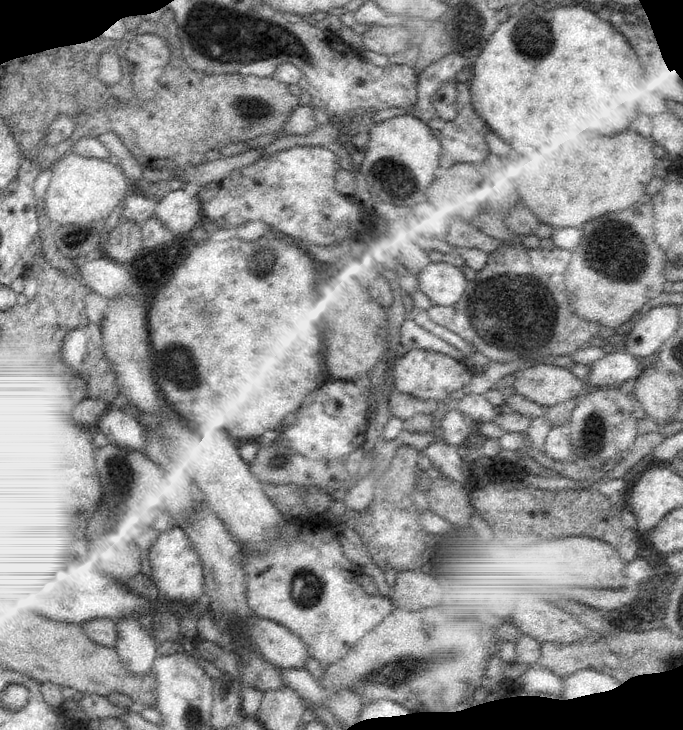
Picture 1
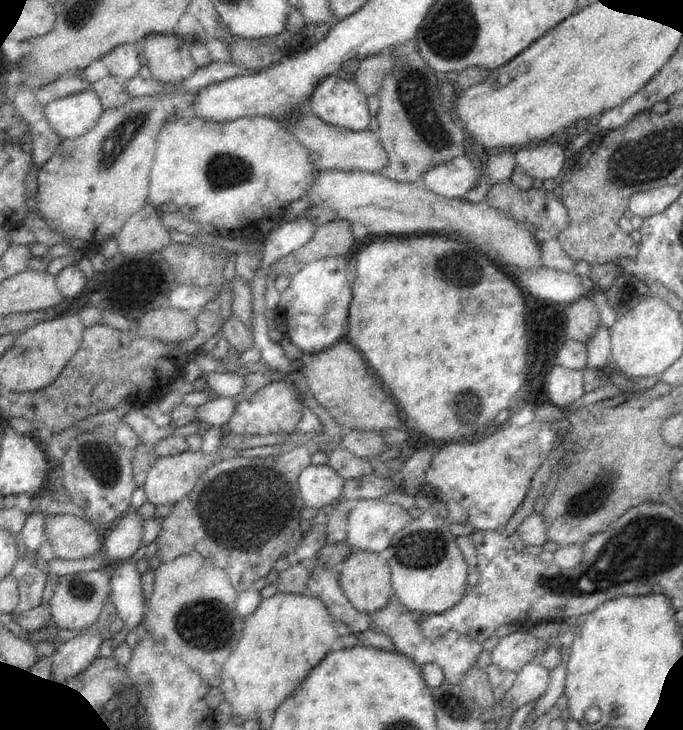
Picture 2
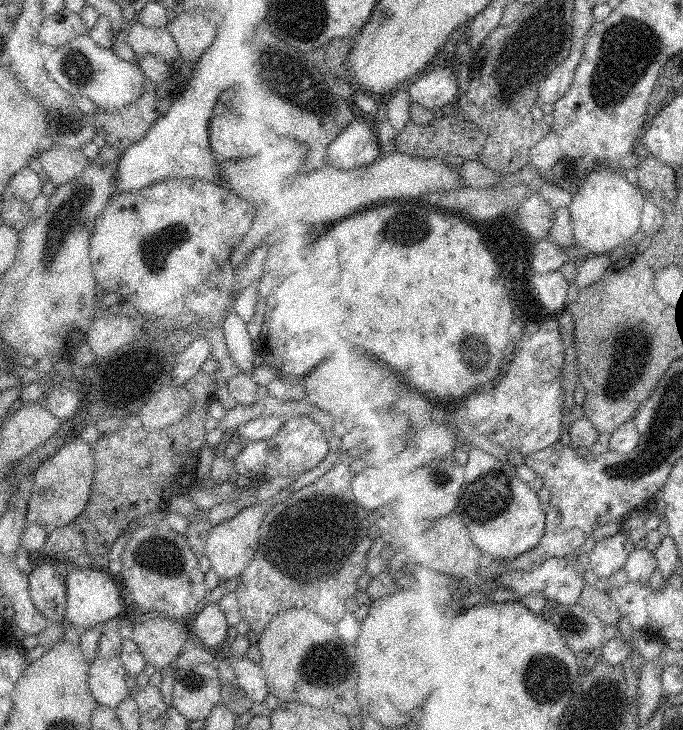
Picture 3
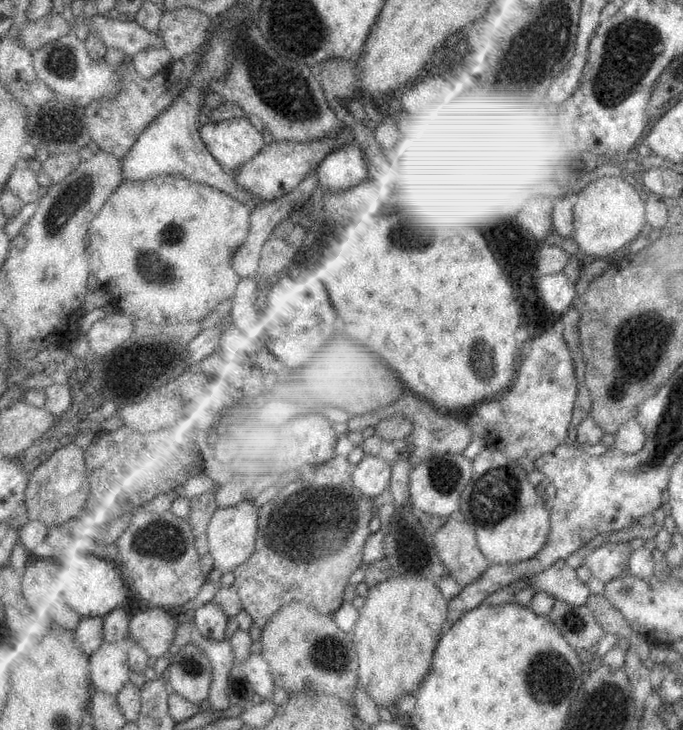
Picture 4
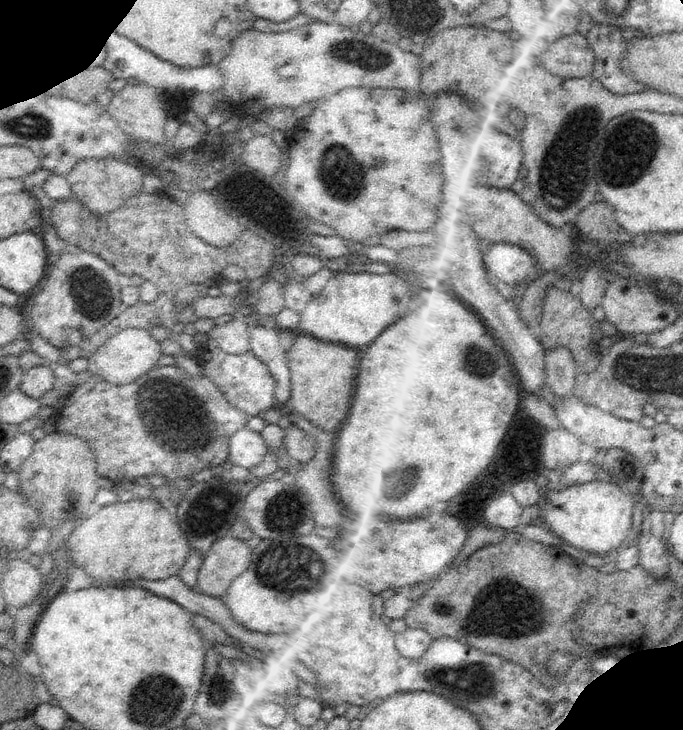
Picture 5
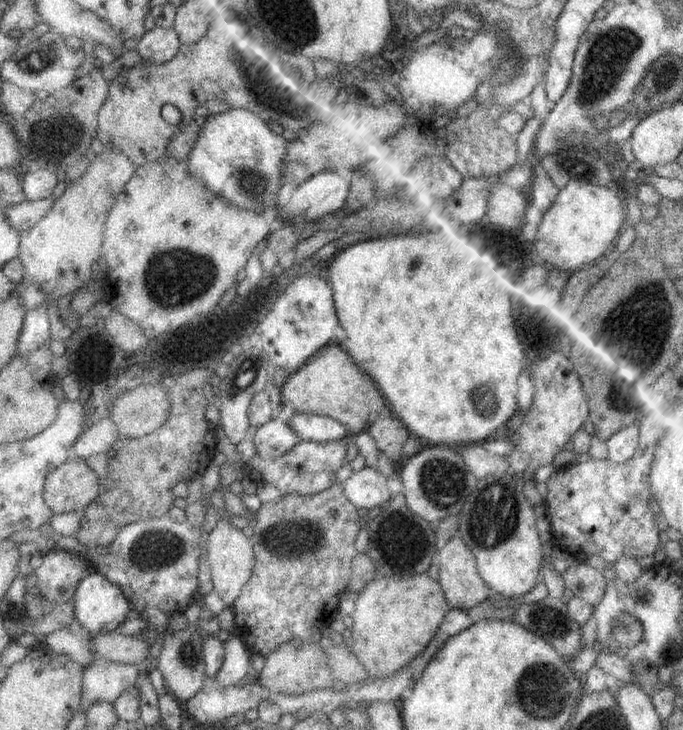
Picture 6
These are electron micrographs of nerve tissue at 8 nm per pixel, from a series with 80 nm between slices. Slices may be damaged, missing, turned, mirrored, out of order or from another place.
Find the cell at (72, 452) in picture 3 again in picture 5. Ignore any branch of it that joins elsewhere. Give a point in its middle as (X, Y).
(102, 187)

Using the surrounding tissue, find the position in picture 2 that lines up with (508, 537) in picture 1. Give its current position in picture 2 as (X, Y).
(104, 335)

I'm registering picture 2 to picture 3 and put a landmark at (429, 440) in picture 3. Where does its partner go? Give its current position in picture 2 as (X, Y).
(390, 476)

